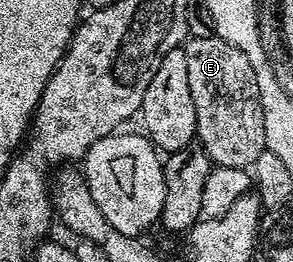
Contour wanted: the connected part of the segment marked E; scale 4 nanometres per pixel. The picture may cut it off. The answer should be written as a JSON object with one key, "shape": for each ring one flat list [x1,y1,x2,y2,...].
{"shape":[[215,35,206,37,191,36,182,47,186,57,189,74,190,93,194,100,196,133,199,146,211,157,215,166,224,168,251,168,261,153,267,150,265,145,265,118,262,117,261,95,258,93,258,81,253,65,246,55,236,46,222,41]]}

